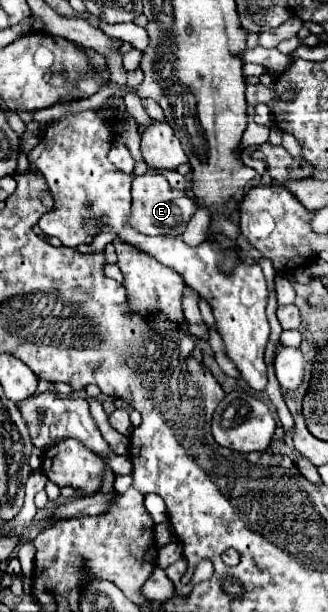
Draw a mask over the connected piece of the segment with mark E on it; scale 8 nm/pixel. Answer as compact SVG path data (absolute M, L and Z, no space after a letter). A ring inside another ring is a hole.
M146 171L144 175L136 175L132 181L132 217L130 225L134 229L144 231L144 235L180 235L184 233L190 217L196 211L196 201L186 193L170 187L164 175L156 171Z

